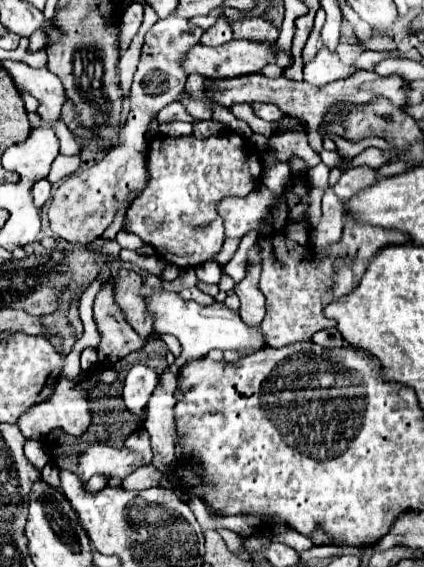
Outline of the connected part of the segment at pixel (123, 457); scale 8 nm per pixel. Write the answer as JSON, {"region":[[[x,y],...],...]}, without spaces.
{"region":[[[91,444],[77,456],[77,474],[83,484],[87,484],[89,478],[95,474],[123,480],[127,474],[139,468],[139,464],[141,460],[127,448],[119,450],[113,446]]]}

